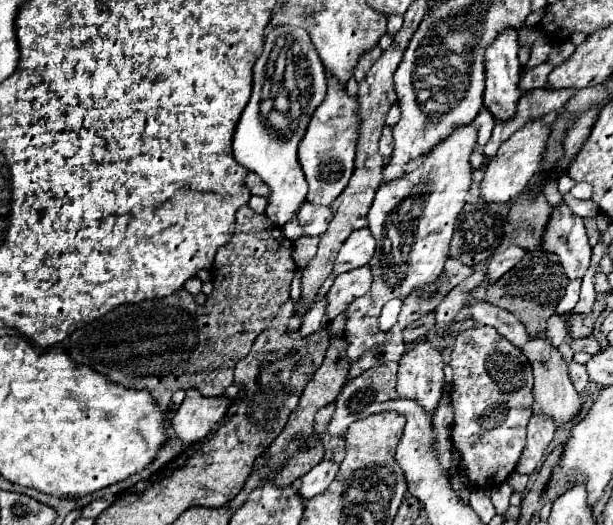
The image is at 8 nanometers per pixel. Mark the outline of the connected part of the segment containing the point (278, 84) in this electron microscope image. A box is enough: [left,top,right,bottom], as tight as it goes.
[232,26,326,226]

